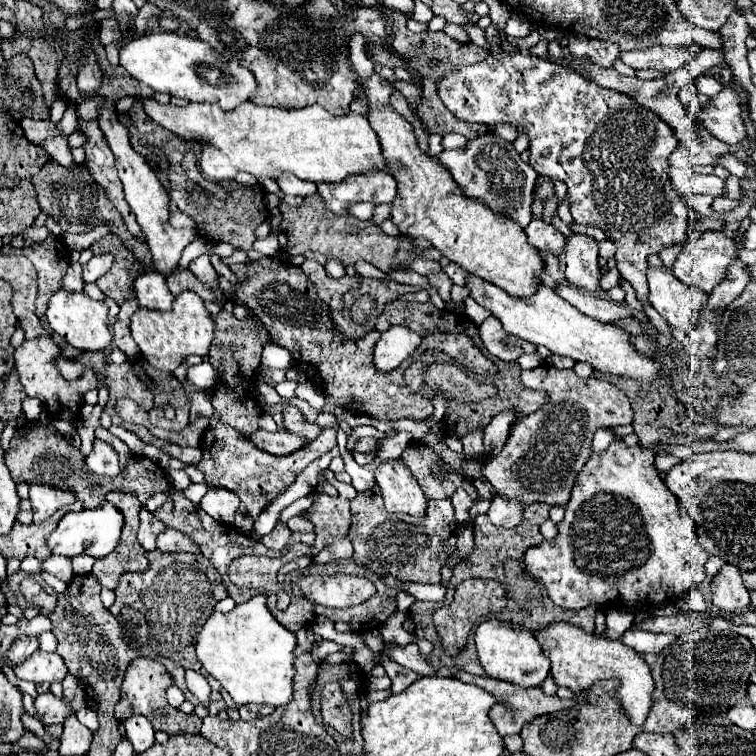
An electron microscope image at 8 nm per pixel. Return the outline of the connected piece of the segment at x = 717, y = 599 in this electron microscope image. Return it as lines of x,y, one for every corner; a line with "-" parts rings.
724,564
716,572
714,582
712,582
712,602
726,614
744,612
750,608
748,590
744,588
740,570
736,570
736,566

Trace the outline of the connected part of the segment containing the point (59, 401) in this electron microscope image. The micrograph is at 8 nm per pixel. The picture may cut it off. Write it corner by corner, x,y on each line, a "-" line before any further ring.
44,336
44,338
36,338
36,340
24,340
24,344
20,348
16,348
14,352
14,360
16,360
16,368
20,372
20,382
26,390
28,396
32,398
38,398
44,408
48,412
54,414
54,410
58,412
58,418
60,420
70,420
70,422
76,422
78,420
78,412
80,412
80,406
84,404
82,400
82,394
92,390
92,388
98,388
98,380
94,376
92,370
84,372
78,380
74,382
68,382
62,378
62,374
56,370
56,366
52,364
52,358
58,356
60,350
58,346
54,344
54,340
50,336

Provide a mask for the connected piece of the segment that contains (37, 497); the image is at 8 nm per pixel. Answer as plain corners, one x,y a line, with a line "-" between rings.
32,484
30,502
32,502
32,510
34,510
34,524
40,524
40,522
48,520
56,510
60,510
68,504
74,504
76,496
72,492
64,492
58,488

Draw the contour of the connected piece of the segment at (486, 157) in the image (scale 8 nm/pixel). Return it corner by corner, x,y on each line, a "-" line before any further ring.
484,134
476,140
470,140
460,150
442,152
440,160
442,164
450,164
450,174
462,188
464,196
476,198
492,212
512,218
522,230
528,226
532,220
532,192
538,174
529,164
522,162
513,144
496,134

